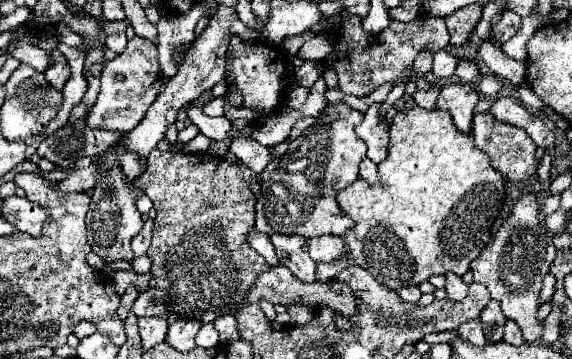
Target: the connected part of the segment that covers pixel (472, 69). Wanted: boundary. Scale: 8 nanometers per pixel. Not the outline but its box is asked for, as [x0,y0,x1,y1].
[455,60,479,84]

